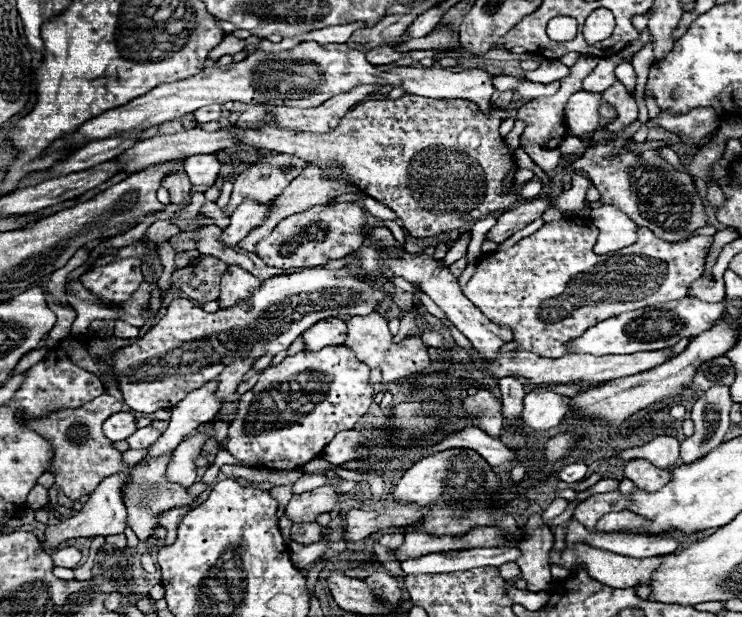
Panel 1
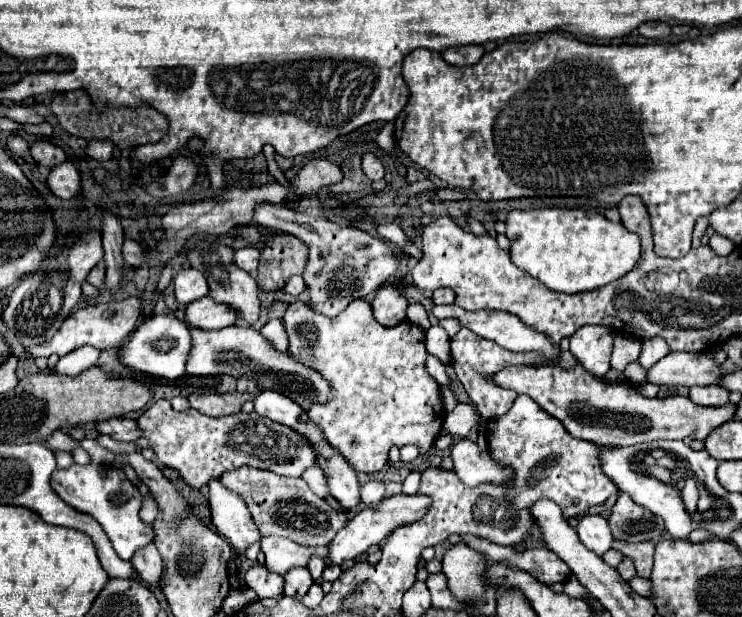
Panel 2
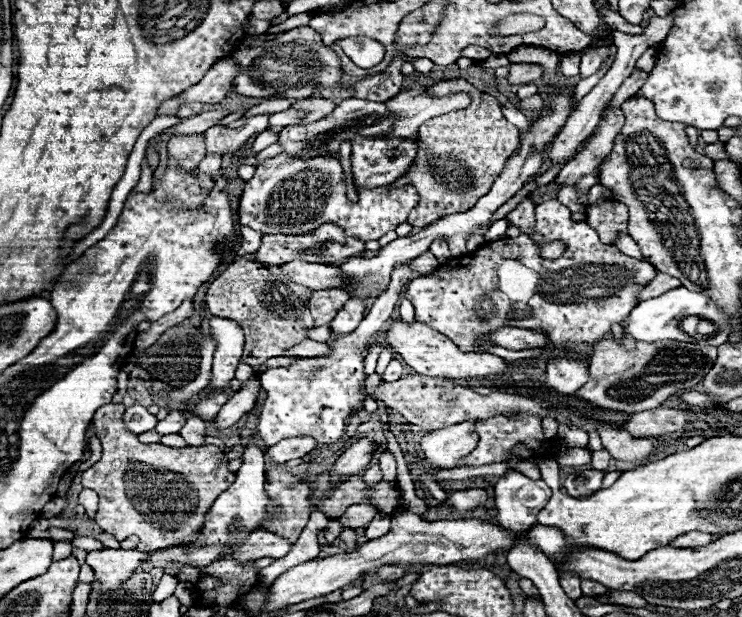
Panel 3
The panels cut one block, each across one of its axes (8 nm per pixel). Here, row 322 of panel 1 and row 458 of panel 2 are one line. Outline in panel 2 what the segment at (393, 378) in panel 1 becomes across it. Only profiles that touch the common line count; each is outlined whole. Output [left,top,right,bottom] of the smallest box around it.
[284,300,446,472]

